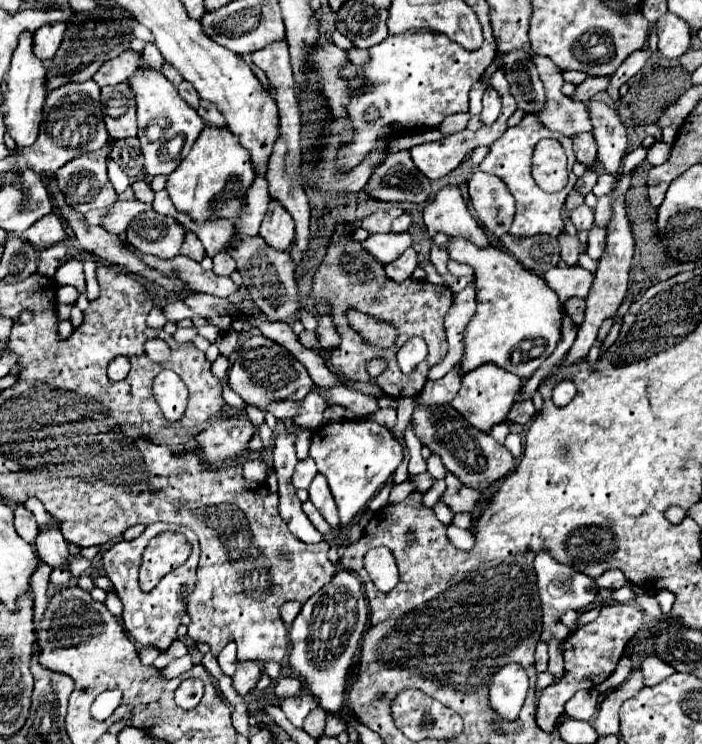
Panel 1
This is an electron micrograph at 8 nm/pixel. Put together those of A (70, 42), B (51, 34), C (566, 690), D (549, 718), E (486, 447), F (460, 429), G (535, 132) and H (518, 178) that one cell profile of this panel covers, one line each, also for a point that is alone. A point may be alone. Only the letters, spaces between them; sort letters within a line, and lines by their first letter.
A
B
C D
E F
G H

